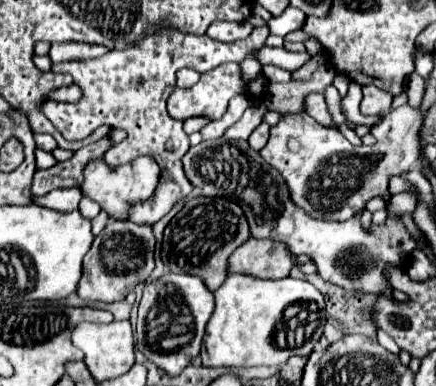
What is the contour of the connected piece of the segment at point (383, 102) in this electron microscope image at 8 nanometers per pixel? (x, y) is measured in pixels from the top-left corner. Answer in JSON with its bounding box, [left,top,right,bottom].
[361,87,391,115]

